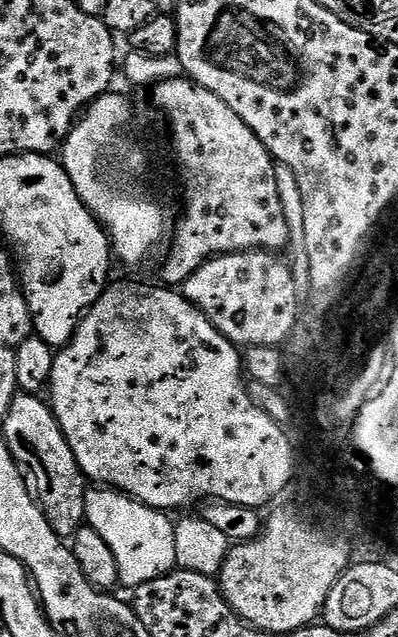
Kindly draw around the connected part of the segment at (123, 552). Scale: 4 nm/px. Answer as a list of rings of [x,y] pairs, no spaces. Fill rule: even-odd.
[[[105,485],[87,490],[84,509],[86,523],[96,529],[100,537],[104,537],[108,549],[112,549],[112,557],[116,557],[118,582],[123,588],[139,587],[175,570],[176,523],[167,512],[153,511],[151,507],[131,499],[129,495],[123,495],[121,491],[115,491]]]

